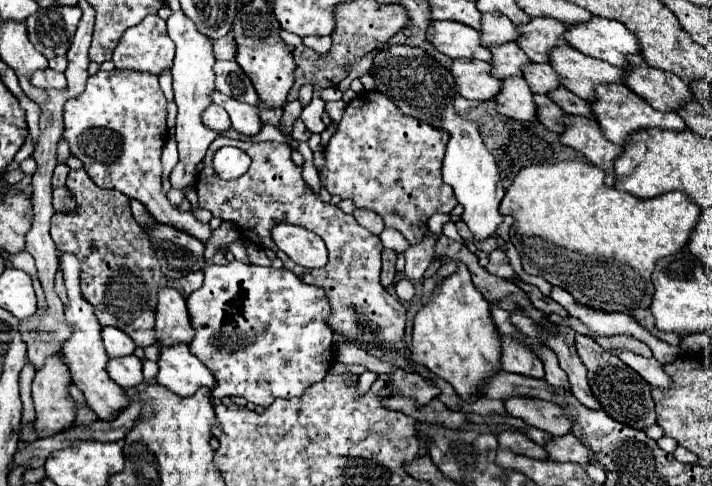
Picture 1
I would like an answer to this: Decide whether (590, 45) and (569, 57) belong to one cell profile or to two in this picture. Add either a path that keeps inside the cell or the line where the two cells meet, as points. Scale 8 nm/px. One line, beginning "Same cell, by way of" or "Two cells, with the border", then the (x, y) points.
Two cells, with the border (563, 42), (573, 46), (582, 54), (586, 54), (586, 56), (604, 60), (604, 62), (609, 62), (612, 66), (618, 66), (618, 68), (623, 69)

